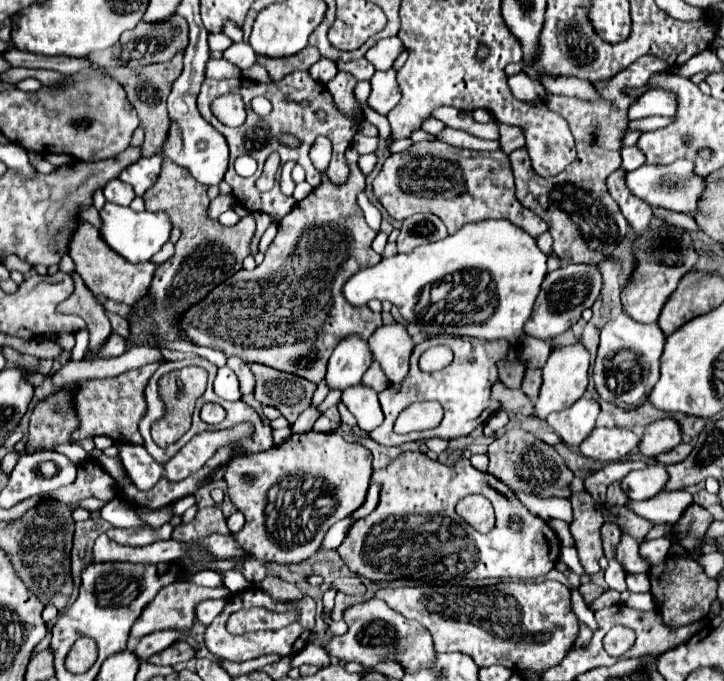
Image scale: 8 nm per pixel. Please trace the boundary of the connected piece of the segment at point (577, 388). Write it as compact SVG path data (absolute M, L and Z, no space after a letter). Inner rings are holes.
M580 342L572 344L572 346L564 346L564 348L550 354L550 358L546 360L546 364L542 368L544 382L542 382L542 388L540 388L540 396L534 404L536 416L540 420L546 420L550 412L570 408L578 398L582 398L582 394L588 386L588 366L590 366L590 354Z

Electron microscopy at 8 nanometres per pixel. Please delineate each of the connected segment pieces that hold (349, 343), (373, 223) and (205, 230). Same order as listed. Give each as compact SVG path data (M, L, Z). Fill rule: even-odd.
M356 336L344 338L340 346L332 352L328 360L328 372L326 372L326 384L330 390L346 390L362 380L362 374L372 364L372 354L368 350L368 344Z
M362 192L358 196L358 206L362 208L362 212L364 212L364 216L366 216L366 220L368 220L368 226L370 228L374 228L374 230L380 230L380 222L382 222L382 214L378 212L378 208L366 198L366 194ZM360 196L362 196L362 202L360 202Z
M164 160L156 184L144 194L144 202L148 212L166 212L170 216L172 226L178 228L182 236L176 242L174 256L156 268L148 294L140 302L136 302L136 306L130 308L126 316L130 336L126 340L132 346L150 348L158 348L156 338L184 340L192 344L188 338L180 336L178 318L194 304L202 302L208 296L208 292L212 292L218 284L222 284L242 268L242 260L248 256L248 244L256 230L256 220L252 214L240 218L236 226L222 226L218 220L210 220L206 216L206 208L210 204L206 188L200 182L196 182L188 174L188 170L168 160Z

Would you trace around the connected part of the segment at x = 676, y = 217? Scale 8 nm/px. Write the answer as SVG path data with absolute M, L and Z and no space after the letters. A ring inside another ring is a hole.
M652 206L652 210L655 216L662 217L670 224L686 230L702 231L701 228L696 224L694 219L688 214L678 213L655 206Z

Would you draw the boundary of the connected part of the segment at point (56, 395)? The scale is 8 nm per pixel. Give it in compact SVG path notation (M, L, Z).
M66 384L40 400L30 416L26 448L52 450L58 444L74 444L72 430L76 430L74 394L78 384Z

